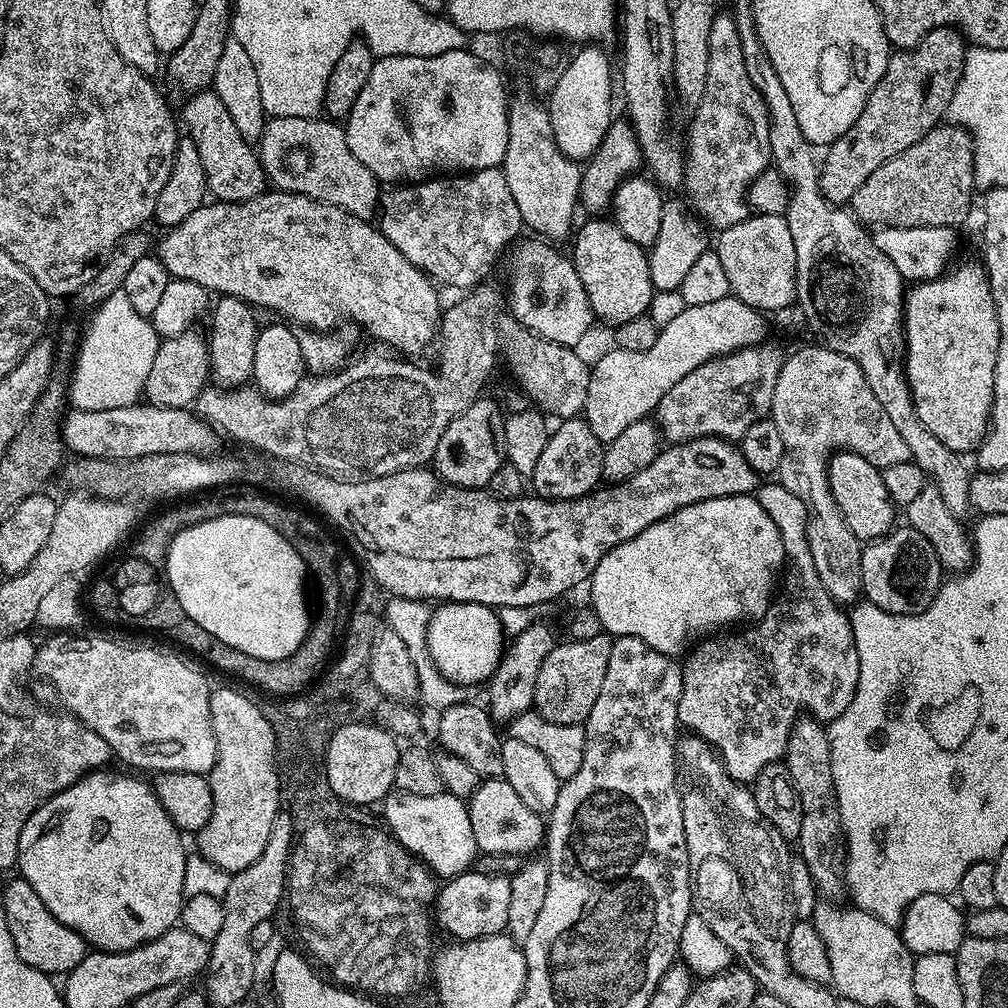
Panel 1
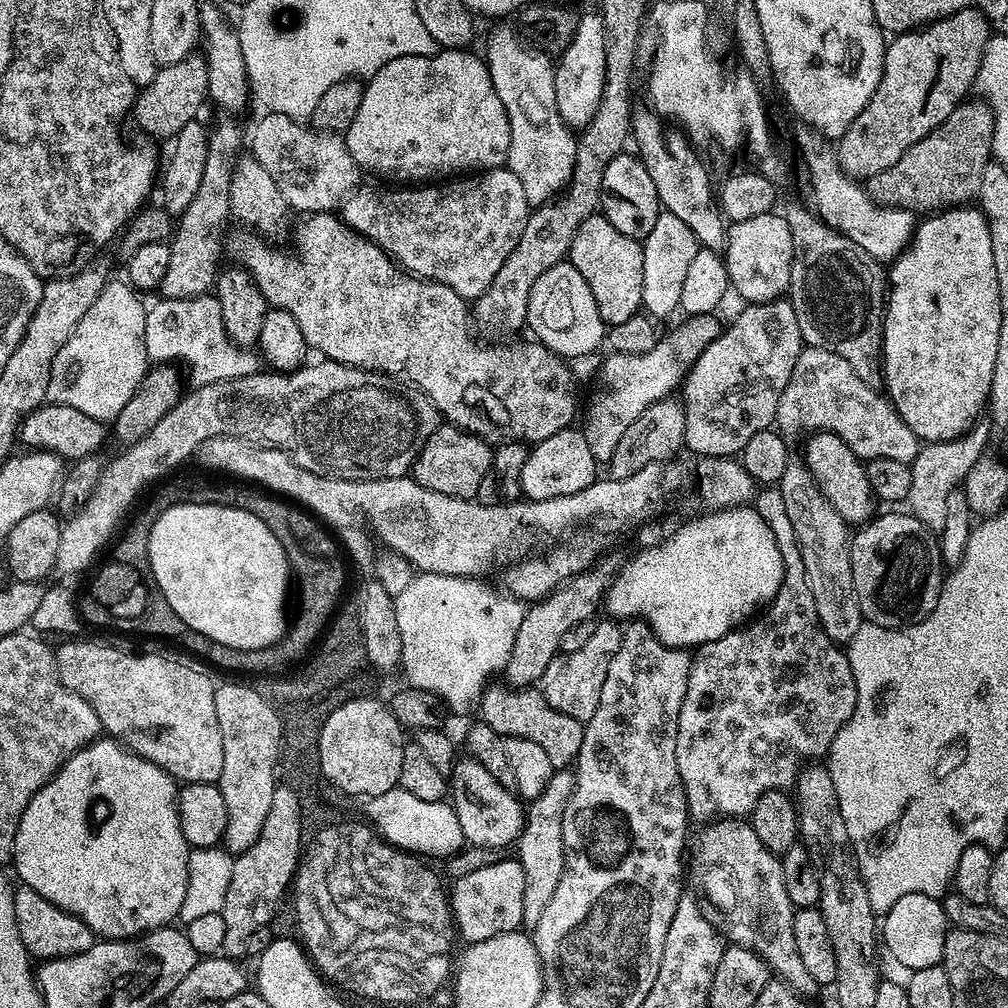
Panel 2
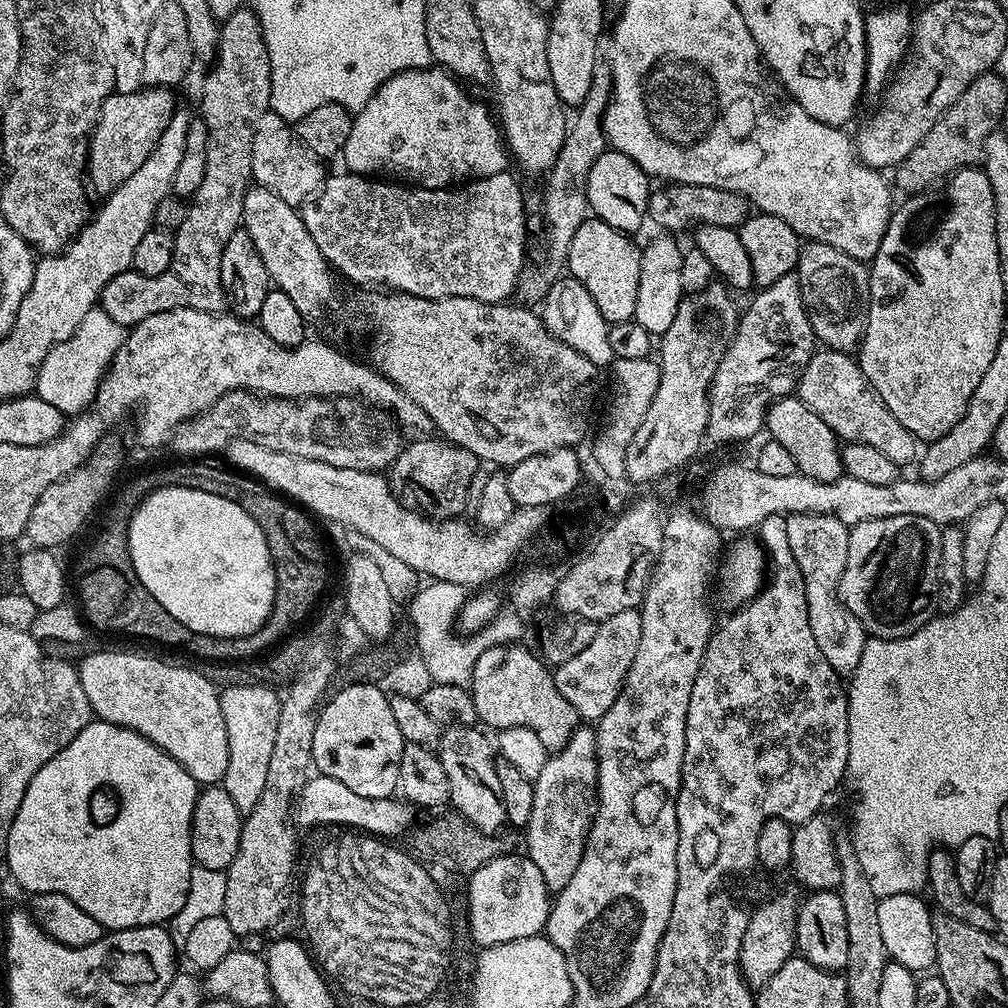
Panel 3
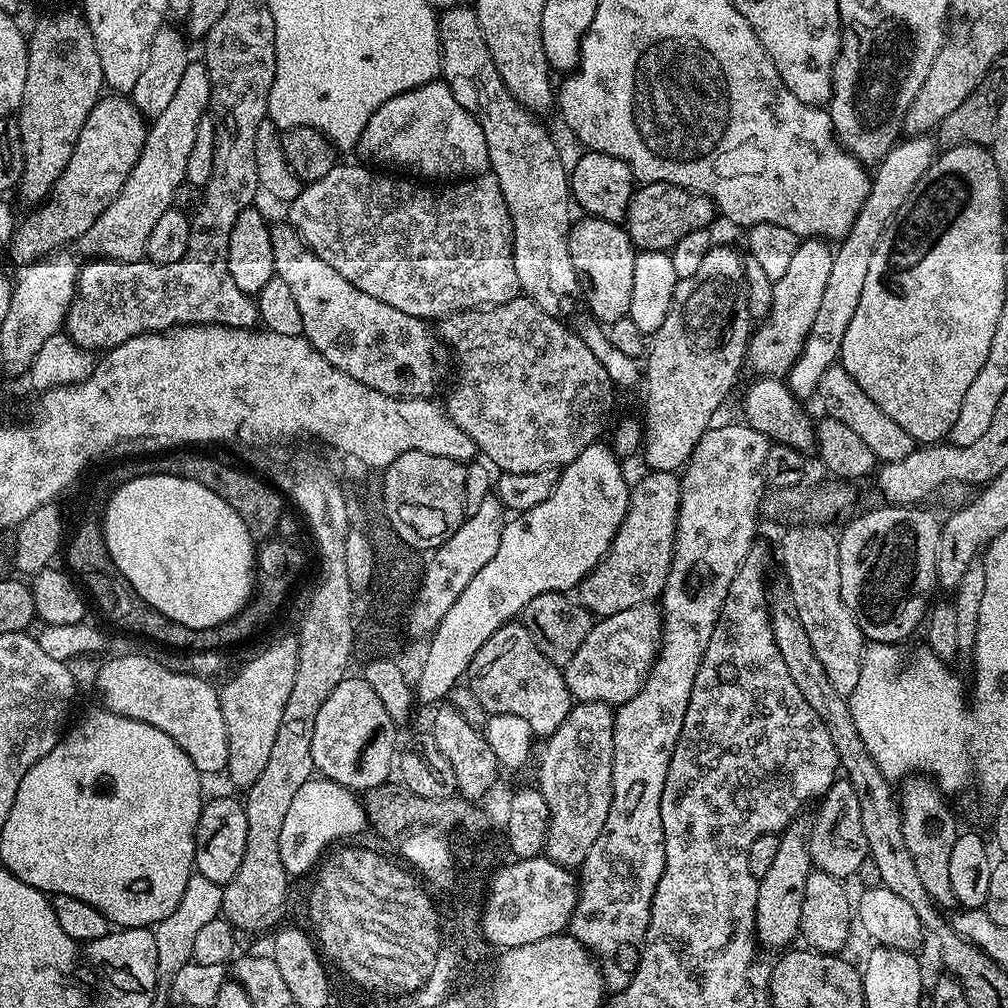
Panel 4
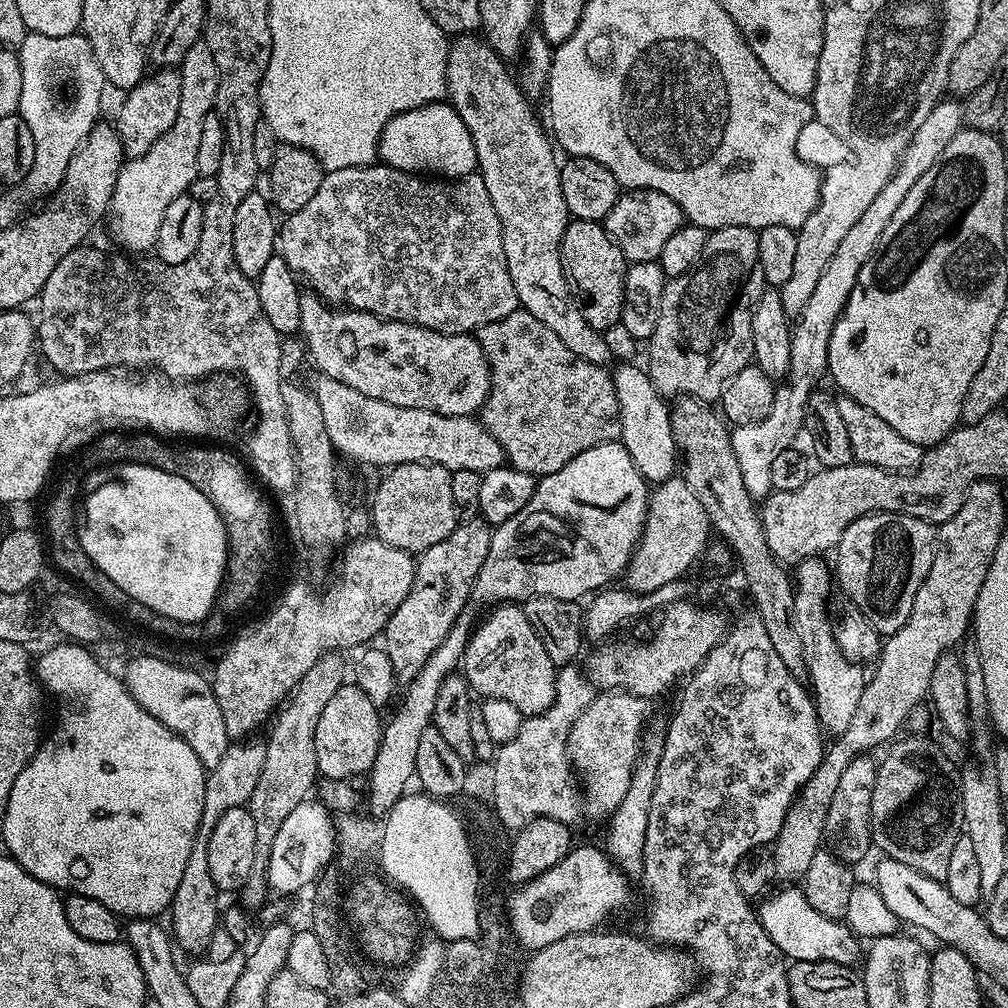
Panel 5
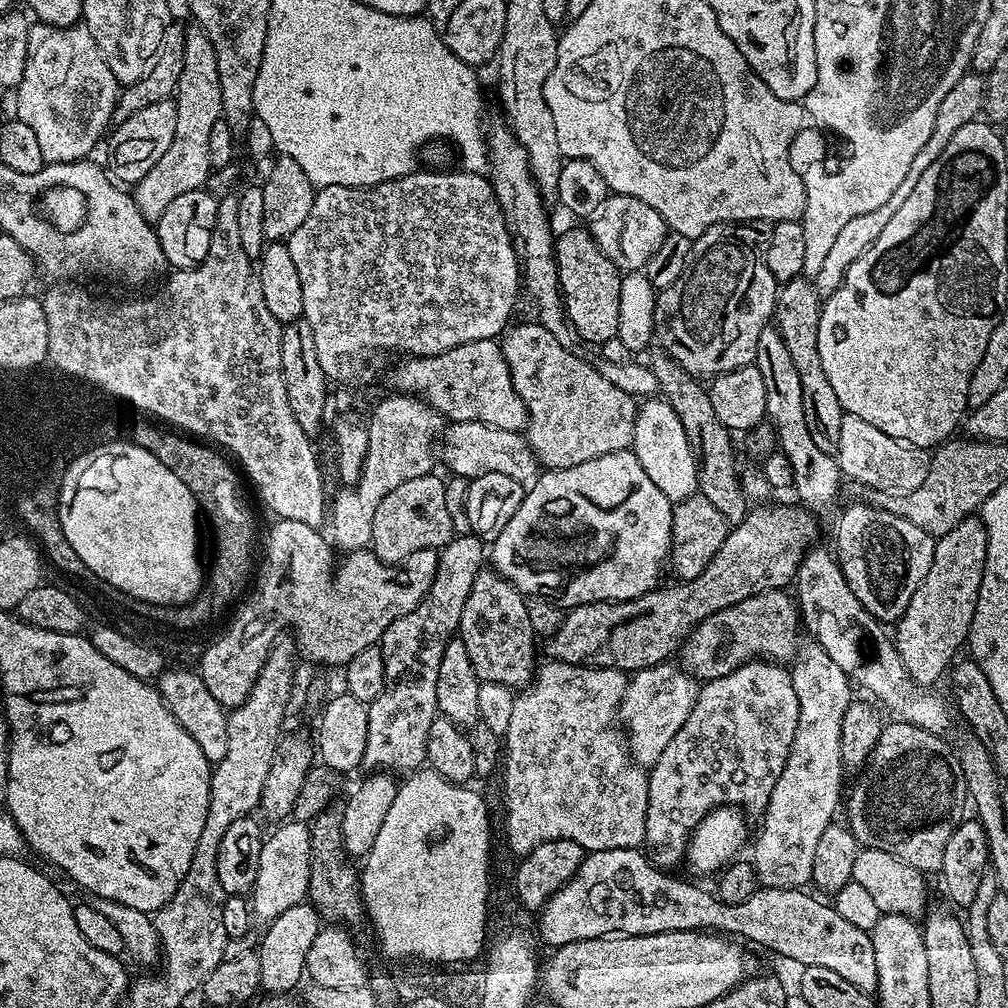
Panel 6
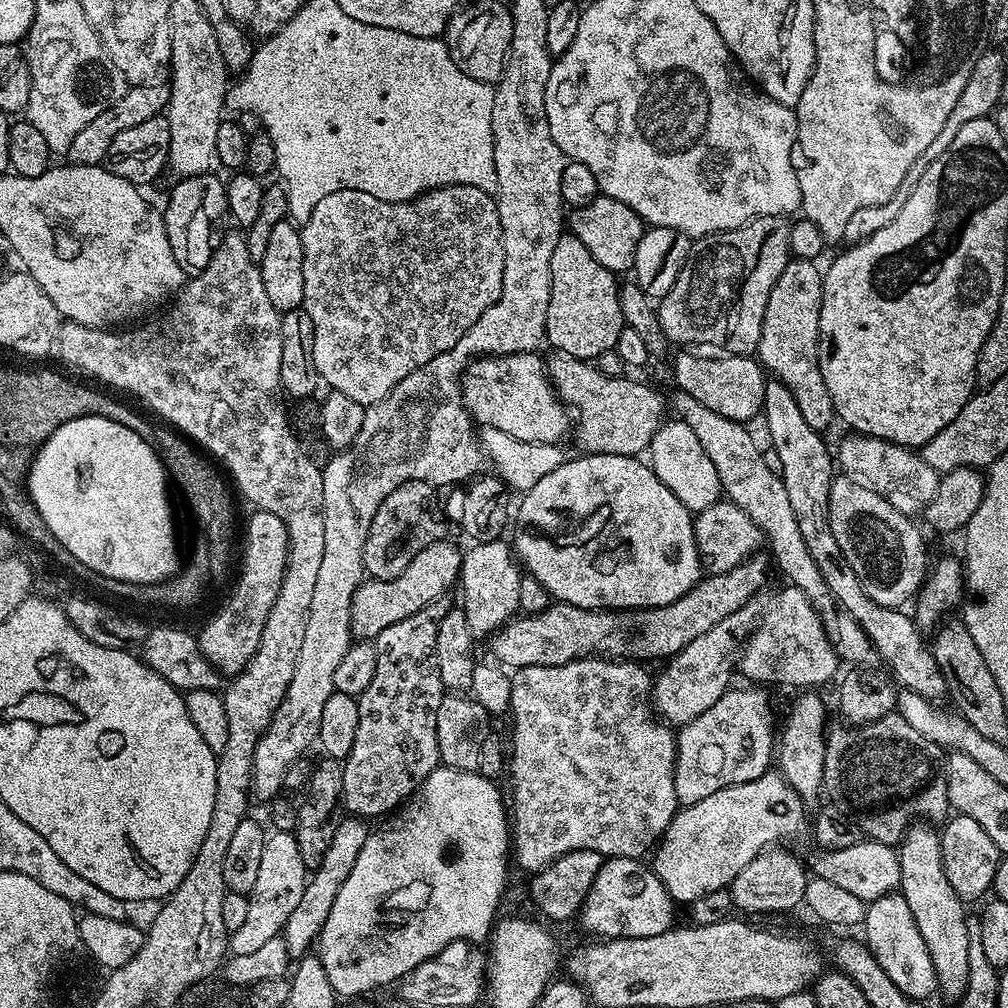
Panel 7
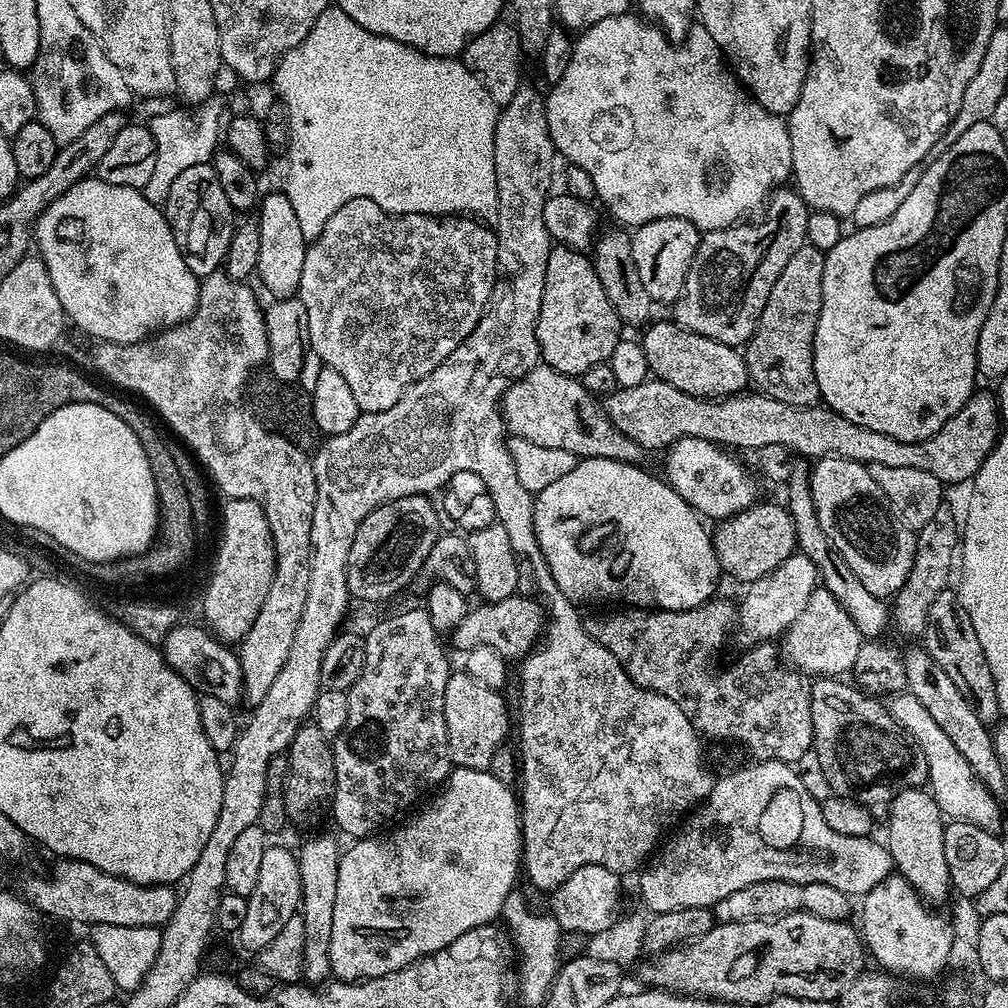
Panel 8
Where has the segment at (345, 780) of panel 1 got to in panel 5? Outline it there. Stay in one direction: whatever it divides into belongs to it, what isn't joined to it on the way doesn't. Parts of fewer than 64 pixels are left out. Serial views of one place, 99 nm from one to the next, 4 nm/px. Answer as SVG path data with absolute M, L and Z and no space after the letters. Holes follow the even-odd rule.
M355 682L344 683L338 694L330 698L314 730L316 770L323 779L351 781L357 778L356 776L363 777L370 771L380 745L382 731L380 712L378 705L370 702L370 698L366 698L366 694Z

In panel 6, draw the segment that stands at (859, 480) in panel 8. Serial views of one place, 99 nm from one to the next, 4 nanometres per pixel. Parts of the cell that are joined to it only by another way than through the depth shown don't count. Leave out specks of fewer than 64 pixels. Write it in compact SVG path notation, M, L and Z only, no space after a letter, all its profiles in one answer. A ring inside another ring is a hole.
M871 503L852 504L836 520L835 555L840 561L840 569L854 590L854 598L866 606L866 610L875 620L896 622L906 610L915 590L926 576L934 559L936 540L929 532L914 526L914 522L906 522L906 518L890 514L881 508L873 508Z

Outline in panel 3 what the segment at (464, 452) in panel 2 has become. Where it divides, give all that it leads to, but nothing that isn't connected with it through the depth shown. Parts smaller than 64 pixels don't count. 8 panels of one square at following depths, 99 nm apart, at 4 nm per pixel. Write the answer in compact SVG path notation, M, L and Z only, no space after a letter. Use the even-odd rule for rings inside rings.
M416 438L413 444L401 447L396 461L390 469L390 483L393 492L403 503L432 518L456 518L466 509L471 482L482 468L470 450L443 439Z

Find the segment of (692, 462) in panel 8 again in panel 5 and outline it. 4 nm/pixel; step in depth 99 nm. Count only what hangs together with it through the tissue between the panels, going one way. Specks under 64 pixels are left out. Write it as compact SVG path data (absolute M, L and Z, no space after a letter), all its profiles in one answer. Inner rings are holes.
M620 362L611 373L614 390L620 403L619 443L630 454L634 466L644 475L649 485L655 486L669 480L678 468L678 449L674 430L672 429L672 413L665 397L654 386L647 371L639 368L636 362ZM665 404L665 405L664 405Z

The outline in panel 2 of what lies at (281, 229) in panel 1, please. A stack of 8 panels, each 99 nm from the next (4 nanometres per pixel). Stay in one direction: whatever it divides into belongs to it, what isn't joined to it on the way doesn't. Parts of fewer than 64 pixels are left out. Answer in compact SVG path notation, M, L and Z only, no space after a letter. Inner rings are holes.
M331 211L313 212L303 217L301 224L296 228L296 261L291 264L276 248L271 248L269 241L251 231L241 231L239 267L245 268L254 278L258 290L274 308L286 310L286 314L294 317L298 322L298 330L302 330L302 338L306 338L309 349L319 354L325 360L337 360L340 364L349 364L352 368L366 368L385 377L397 376L408 384L413 384L417 393L423 394L434 402L441 417L447 423L453 424L463 432L472 432L489 442L535 442L550 438L550 434L558 434L558 430L573 427L576 416L576 392L572 389L572 372L567 368L565 357L558 356L535 339L516 340L513 344L500 344L495 348L492 344L482 344L472 337L473 321L470 319L470 304L464 297L458 295L454 289L445 284L436 284L432 280L421 280L411 272L405 272L392 257L364 236L357 236L339 215Z

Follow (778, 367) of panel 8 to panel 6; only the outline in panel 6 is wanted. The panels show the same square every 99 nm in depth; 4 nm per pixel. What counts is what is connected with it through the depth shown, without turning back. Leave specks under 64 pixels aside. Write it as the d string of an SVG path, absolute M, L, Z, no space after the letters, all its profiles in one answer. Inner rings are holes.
M797 278L781 284L776 294L774 327L782 334L782 342L786 342L786 350L790 352L790 359L798 370L798 382L802 382L802 410L806 414L806 426L810 426L810 438L814 438L814 446L818 446L823 453L835 456L845 412L830 386L830 381L826 378L826 370L822 370L822 358L818 358L818 322L821 307L822 298L816 293L815 283L811 279Z

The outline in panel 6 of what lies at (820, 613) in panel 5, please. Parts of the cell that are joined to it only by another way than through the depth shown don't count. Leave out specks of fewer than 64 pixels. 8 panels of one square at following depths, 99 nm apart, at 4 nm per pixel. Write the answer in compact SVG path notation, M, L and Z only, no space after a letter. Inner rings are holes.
M811 638L801 643L790 671L794 694L798 694L798 730L786 766L782 766L782 774L778 774L768 809L764 811L764 826L756 840L756 849L750 855L750 863L763 887L803 889L812 878L818 837L837 819L836 807L842 804L846 775L840 761L842 718L846 718L846 710L853 702L854 685L834 663L834 658Z

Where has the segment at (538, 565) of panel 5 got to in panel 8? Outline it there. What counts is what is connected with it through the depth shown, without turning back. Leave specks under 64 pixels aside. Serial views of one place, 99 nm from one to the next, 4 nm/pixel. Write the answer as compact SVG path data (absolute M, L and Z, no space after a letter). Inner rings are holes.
M580 458L577 459L574 470L562 474L562 478L556 479L555 482L550 482L550 486L546 486L546 490L535 493L534 534L538 538L538 546L542 550L546 562L550 566L550 574L554 574L554 582L558 582L558 590L562 590L562 594L566 594L566 598L570 598L574 602L581 602L580 600L617 600L620 603L617 605L620 606L647 608L661 612L689 612L692 608L707 604L717 595L716 583L722 579L722 573L709 529L704 529L705 521L699 512L695 512L672 489L667 479L657 476L651 476L640 464L614 462L610 458L590 458L589 460Z

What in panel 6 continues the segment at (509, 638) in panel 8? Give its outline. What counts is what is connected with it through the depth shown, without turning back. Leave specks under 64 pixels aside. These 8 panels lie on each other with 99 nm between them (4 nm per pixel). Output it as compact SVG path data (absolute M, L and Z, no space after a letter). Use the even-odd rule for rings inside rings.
M795 503L792 504L776 504L773 508L764 508L768 506L753 507L748 515L745 516L743 522L735 525L735 527L729 531L727 538L724 539L722 546L718 550L718 554L714 554L710 566L706 566L706 570L702 570L702 574L698 574L698 578L672 582L672 585L670 585L669 588L667 588L667 586L661 586L655 588L653 592L647 592L633 600L603 600L597 604L580 604L576 608L567 609L567 611L563 613L563 620L558 626L556 632L547 637L546 643L548 643L548 652L552 655L549 657L551 657L553 661L562 664L582 664L585 668L617 668L619 672L635 674L641 672L643 668L653 668L655 664L663 664L669 658L675 657L680 645L683 644L684 639L691 634L693 628L695 628L697 624L701 624L706 618L710 618L710 614L714 614L718 610L726 610L726 606L734 606L738 602L742 602L754 594L762 594L766 590L774 590L775 588L781 590L787 589L789 585L795 581L796 571L802 562L802 558L808 553L809 548L817 543L817 517L809 512L807 508L797 506Z

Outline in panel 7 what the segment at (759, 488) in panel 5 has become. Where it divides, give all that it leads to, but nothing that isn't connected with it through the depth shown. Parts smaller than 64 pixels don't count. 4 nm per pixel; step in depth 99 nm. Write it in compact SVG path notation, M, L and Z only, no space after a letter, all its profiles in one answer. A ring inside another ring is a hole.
M985 50L978 58L978 62L974 62L974 70L970 70L970 79L966 82L966 86L962 86L962 94L958 94L958 102L954 102L954 110L950 110L950 118L946 118L946 123L938 135L930 141L930 146L926 146L926 150L922 150L922 154L918 154L918 158L914 158L910 170L906 170L906 178L902 178L902 186L898 186L898 190L894 190L894 194L885 204L880 204L876 208L858 210L849 218L843 239L845 245L859 244L861 240L870 238L870 234L878 234L878 230L882 230L882 226L894 222L894 218L898 215L898 210L902 210L906 198L910 198L910 194L914 194L914 186L918 186L918 178L922 178L922 174L926 174L930 162L942 158L942 154L946 154L946 150L950 150L950 142L954 142L958 130L962 130L962 126L966 126L966 122L974 122L974 118L991 117L1000 107L1004 75L1006 75L1006 68L1004 68L1003 54Z

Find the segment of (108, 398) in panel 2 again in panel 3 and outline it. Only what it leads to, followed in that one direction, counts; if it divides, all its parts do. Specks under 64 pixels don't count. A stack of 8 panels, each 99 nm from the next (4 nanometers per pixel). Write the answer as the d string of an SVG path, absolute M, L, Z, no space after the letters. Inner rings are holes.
M92 308L70 339L58 343L46 354L39 367L35 393L65 416L77 416L87 411L95 403L97 390L117 350L124 344L125 335L125 327L114 322L103 308Z

